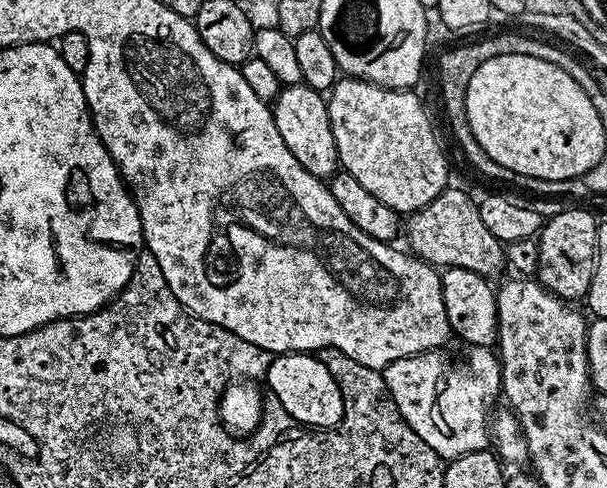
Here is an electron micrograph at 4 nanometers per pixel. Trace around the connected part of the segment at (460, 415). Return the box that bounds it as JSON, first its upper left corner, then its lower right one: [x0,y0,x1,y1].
[381,350,501,462]

